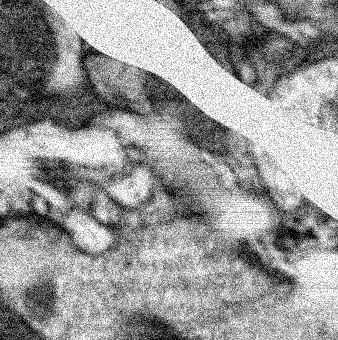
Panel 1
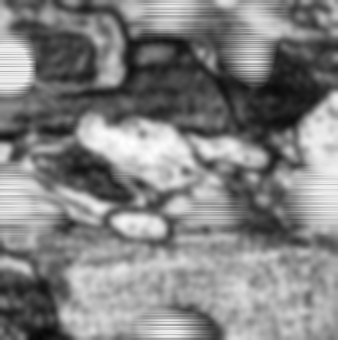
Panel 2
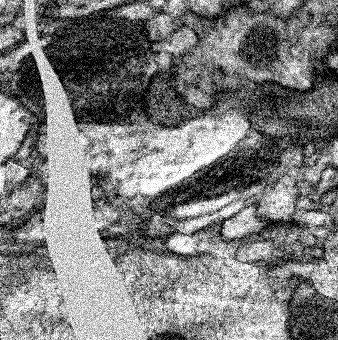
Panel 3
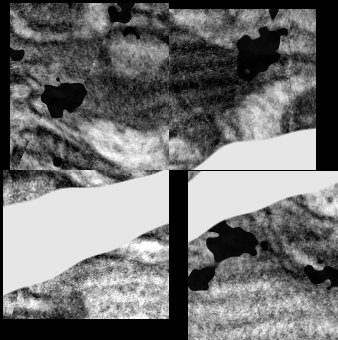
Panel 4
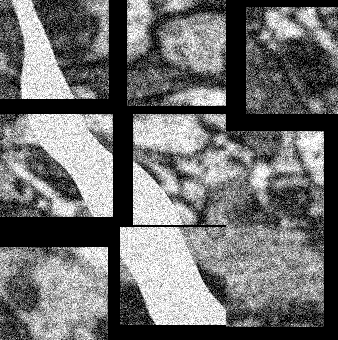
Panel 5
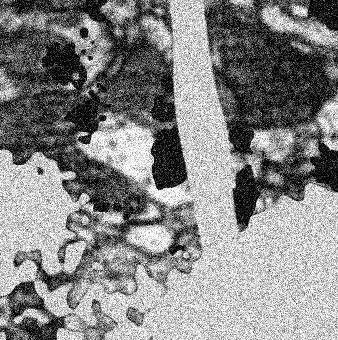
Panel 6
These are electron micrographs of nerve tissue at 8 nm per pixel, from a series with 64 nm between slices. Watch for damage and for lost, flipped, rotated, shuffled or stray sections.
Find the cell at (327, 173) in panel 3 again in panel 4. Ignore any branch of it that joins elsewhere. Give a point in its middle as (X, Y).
(20, 92)

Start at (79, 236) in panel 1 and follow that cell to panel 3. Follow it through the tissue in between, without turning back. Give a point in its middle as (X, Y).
(181, 244)

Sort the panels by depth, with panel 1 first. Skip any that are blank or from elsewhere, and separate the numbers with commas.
1, 5, 4, 2, 6, 3

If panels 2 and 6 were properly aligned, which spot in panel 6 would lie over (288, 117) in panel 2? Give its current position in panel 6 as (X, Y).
(304, 107)

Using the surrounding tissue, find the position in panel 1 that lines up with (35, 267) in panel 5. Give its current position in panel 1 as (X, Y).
(61, 269)

